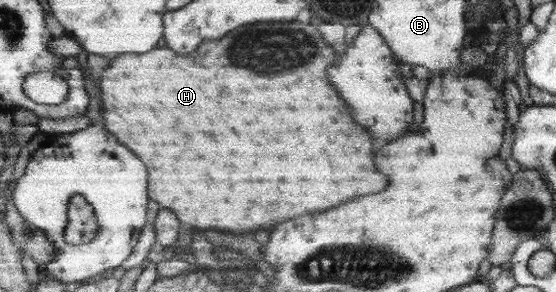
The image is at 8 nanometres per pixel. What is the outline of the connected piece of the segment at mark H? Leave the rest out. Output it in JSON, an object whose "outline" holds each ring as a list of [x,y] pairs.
{"outline":[[[283,21],[245,25],[221,41],[205,41],[201,45],[201,51],[193,55],[179,55],[173,49],[157,49],[143,55],[119,55],[113,61],[113,65],[103,73],[101,79],[107,127],[109,131],[113,131],[113,135],[117,135],[117,139],[121,139],[121,143],[133,147],[133,151],[137,151],[137,155],[141,155],[141,159],[149,163],[153,199],[173,209],[183,223],[201,229],[227,229],[235,233],[273,229],[301,215],[325,211],[341,205],[343,201],[349,201],[351,197],[379,193],[387,187],[387,177],[375,171],[373,145],[369,135],[359,125],[353,125],[347,105],[343,103],[343,99],[327,79],[327,69],[329,65],[335,63],[335,59],[337,59],[335,49],[325,41],[325,37],[315,27],[305,23],[283,23]]]}

